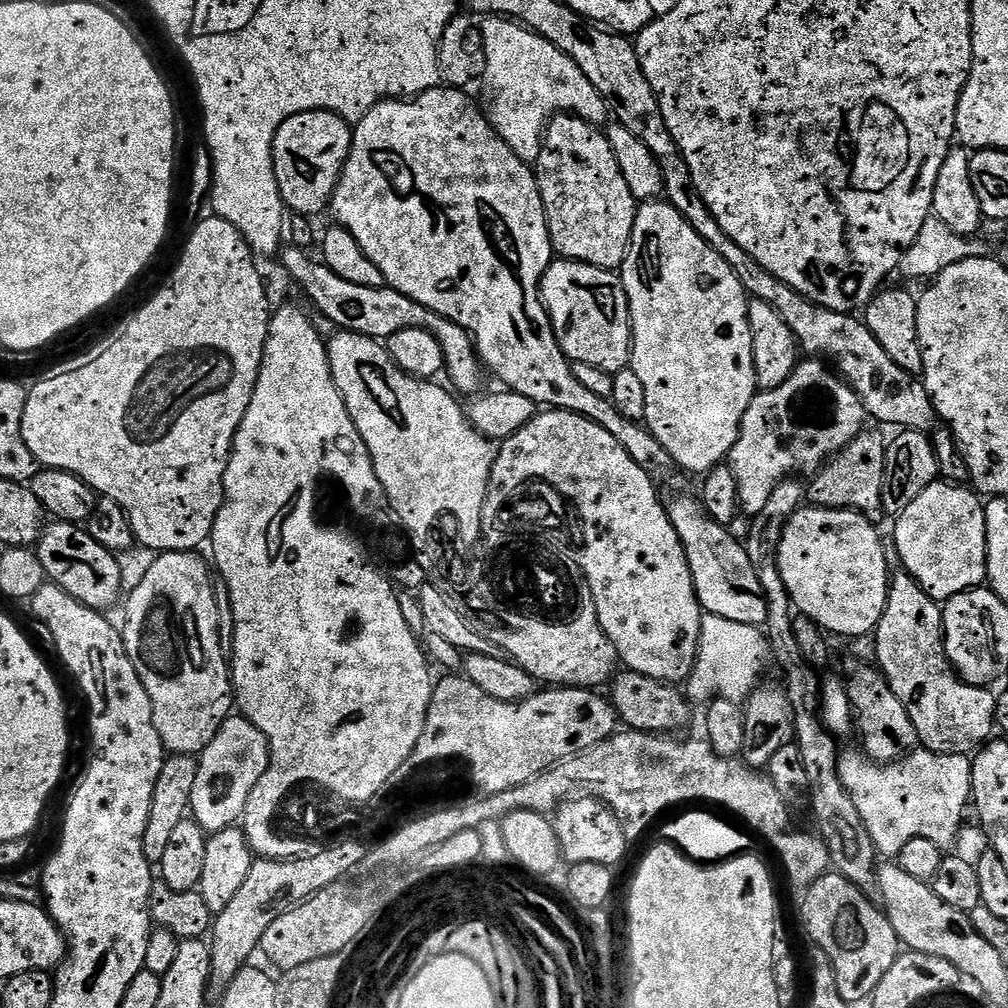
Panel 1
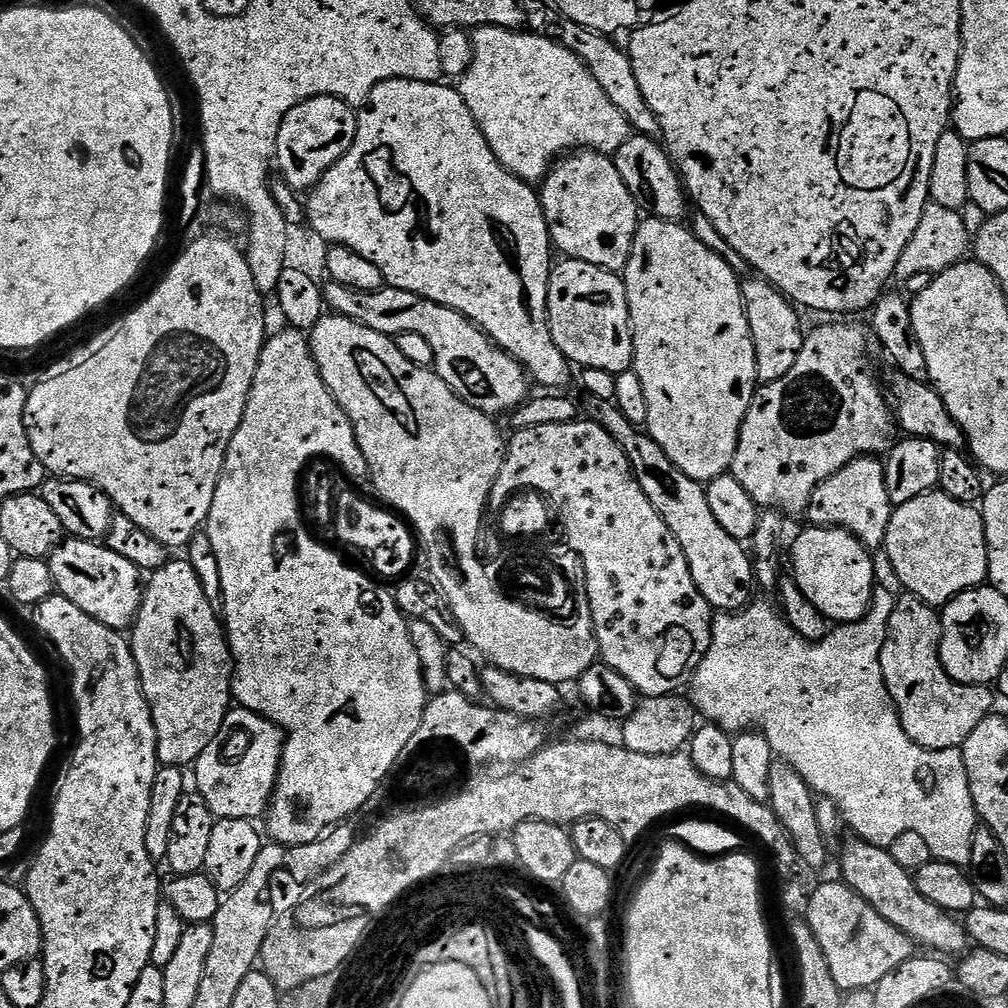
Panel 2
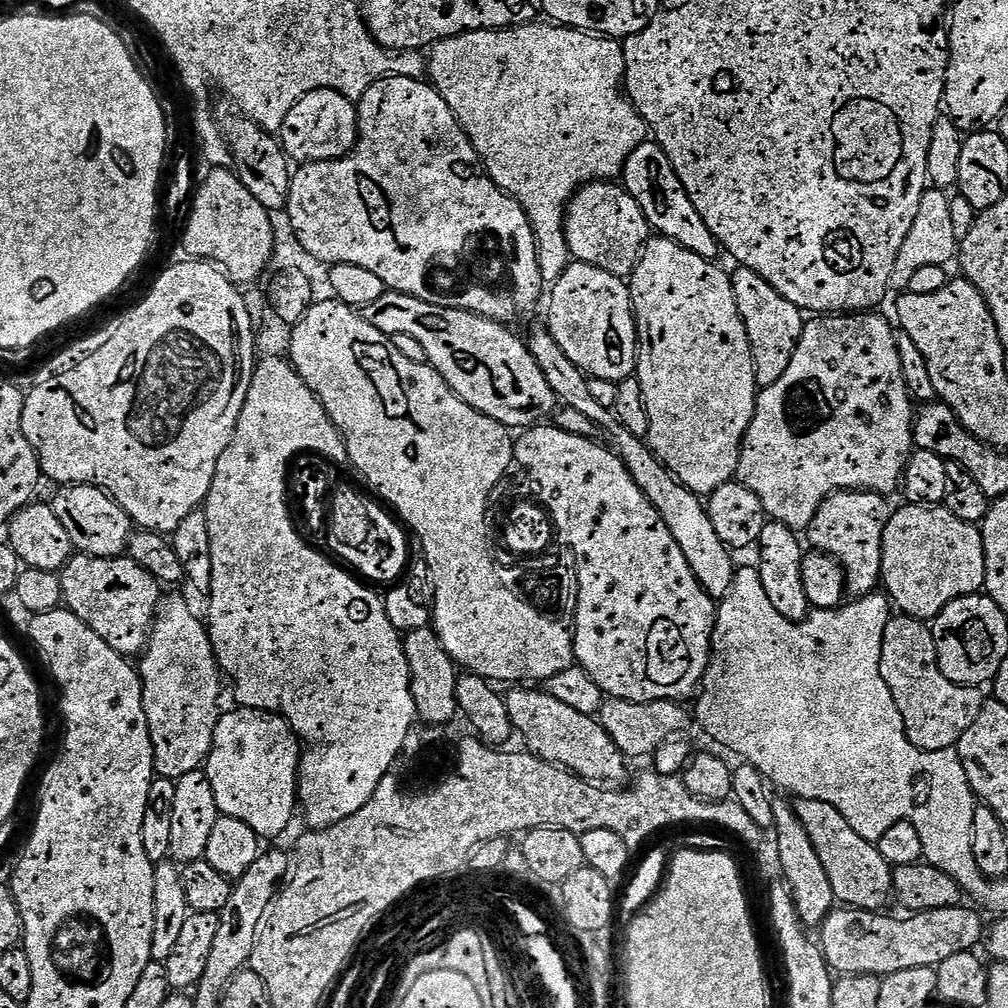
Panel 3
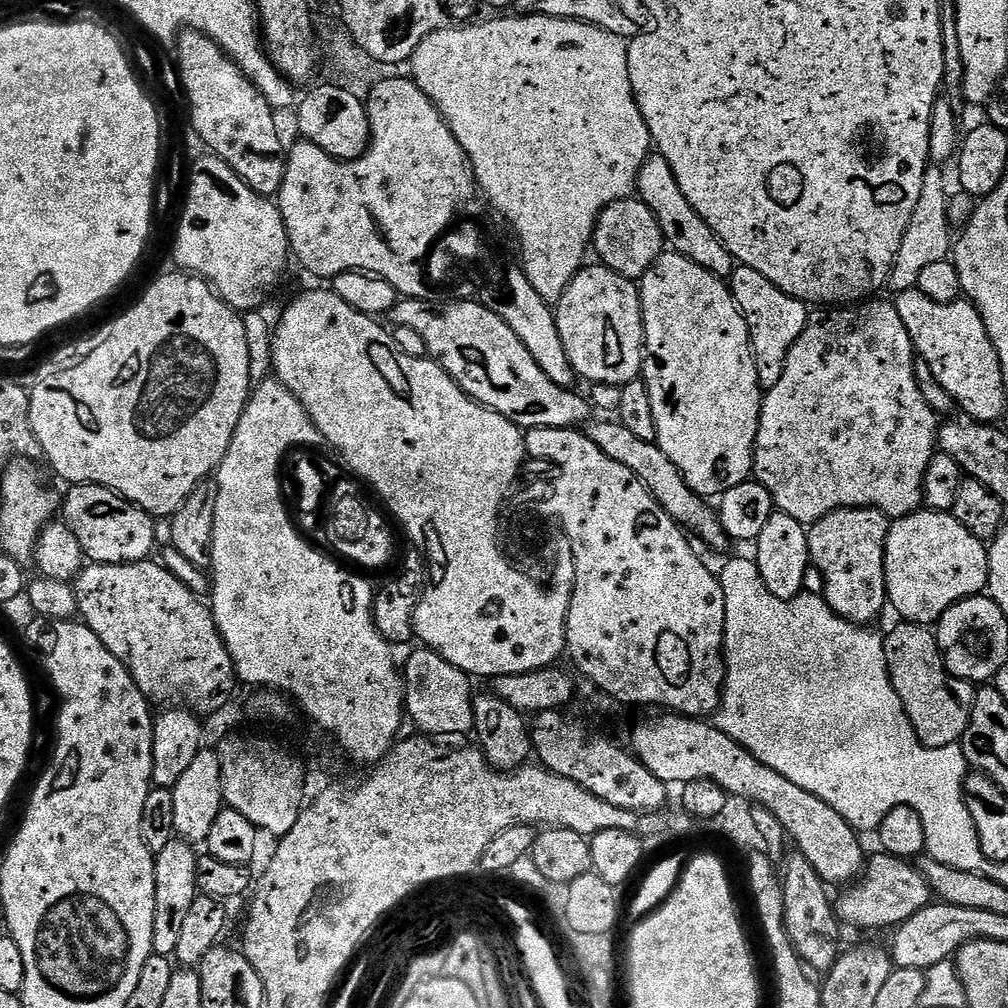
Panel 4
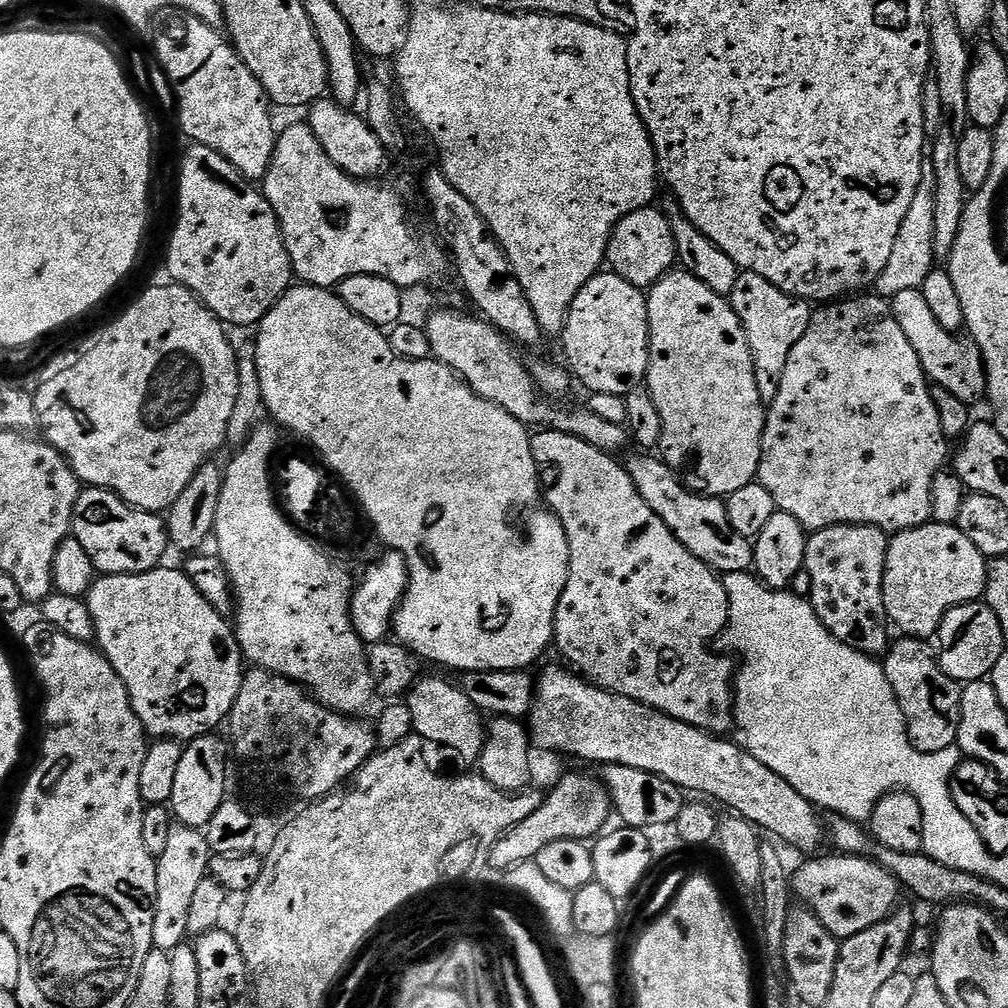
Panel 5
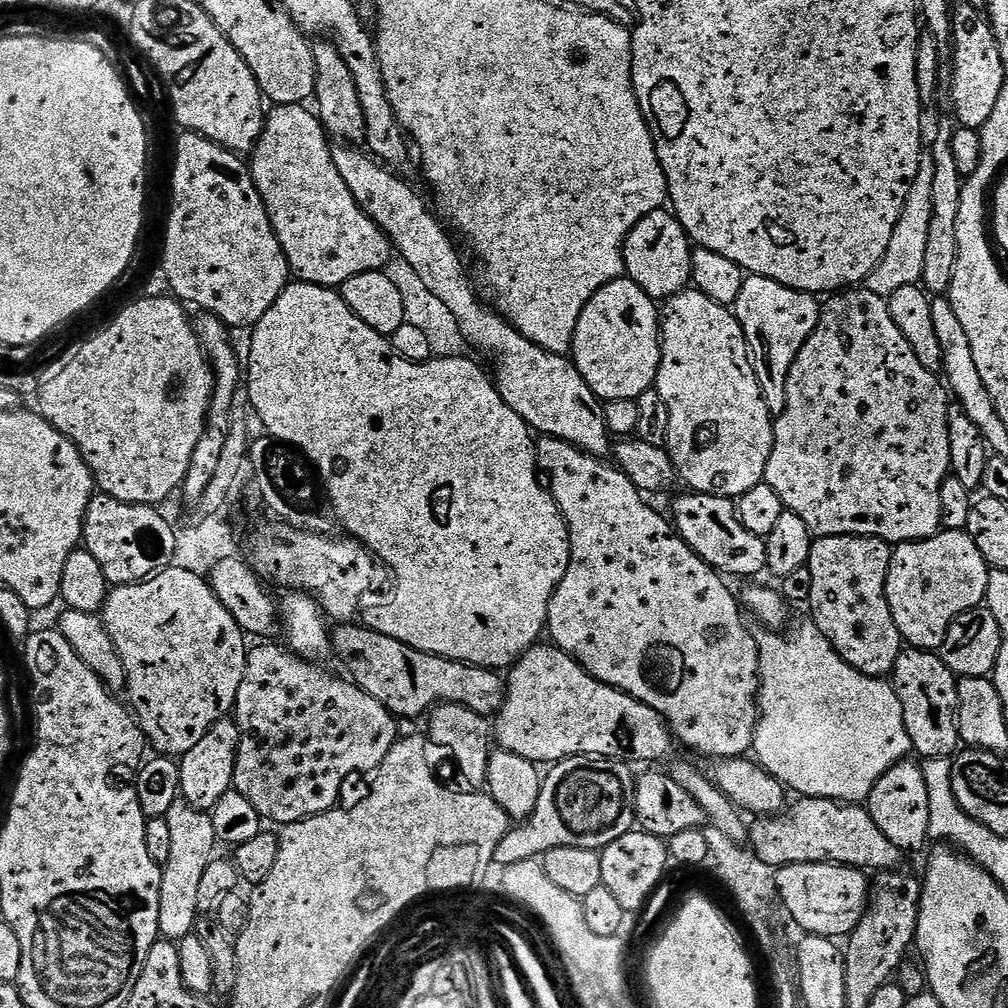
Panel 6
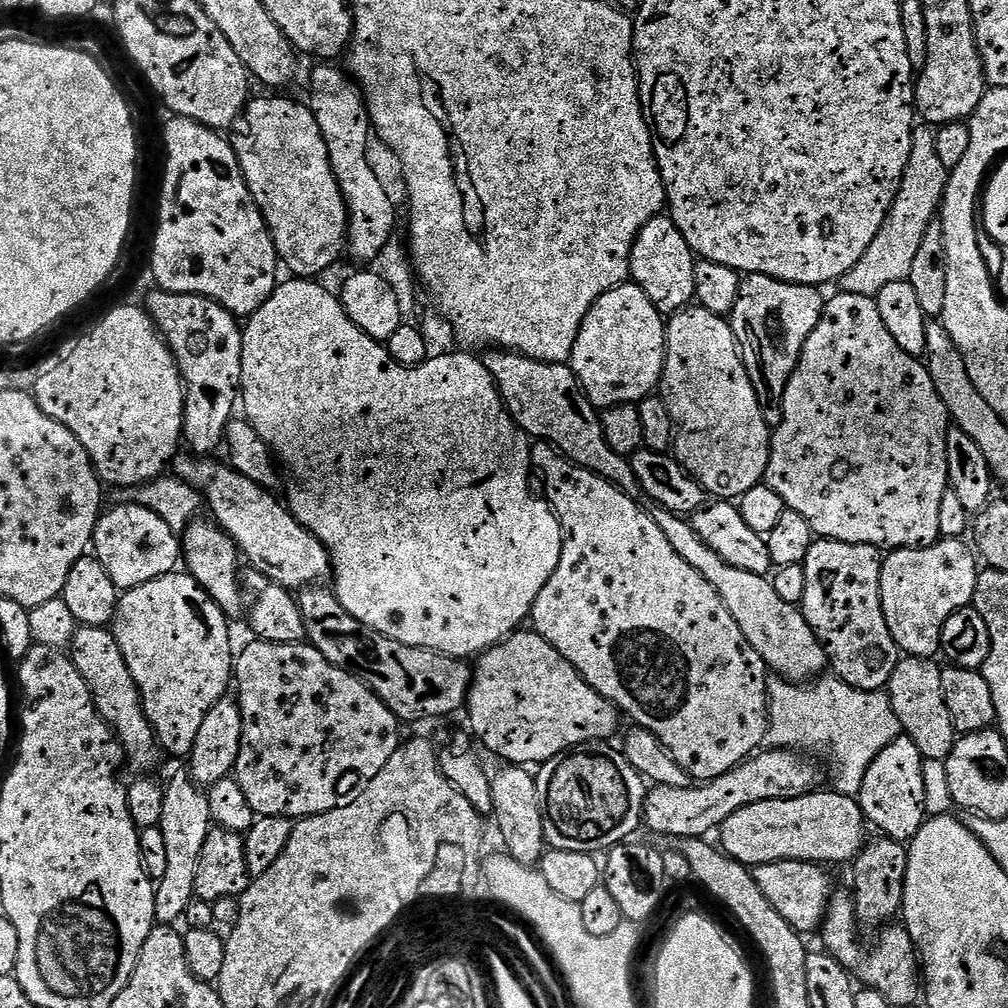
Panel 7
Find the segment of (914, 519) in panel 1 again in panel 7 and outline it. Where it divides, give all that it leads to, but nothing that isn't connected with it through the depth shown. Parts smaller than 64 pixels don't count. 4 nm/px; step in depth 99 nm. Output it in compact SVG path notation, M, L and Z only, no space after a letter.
M941 538L925 548L897 548L884 556L880 571L882 614L904 656L935 657L941 651L946 620L972 604L978 556L964 542L960 538Z

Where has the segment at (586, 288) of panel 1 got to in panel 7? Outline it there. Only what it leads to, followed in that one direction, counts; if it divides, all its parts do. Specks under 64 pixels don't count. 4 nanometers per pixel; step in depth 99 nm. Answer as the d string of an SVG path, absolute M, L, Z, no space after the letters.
M625 282L616 288L611 288L592 304L578 330L570 367L580 385L584 387L588 400L598 410L612 408L615 404L639 405L641 400L653 395L661 383L664 374L665 343L665 317L654 306L654 302L646 298L646 294L637 284Z

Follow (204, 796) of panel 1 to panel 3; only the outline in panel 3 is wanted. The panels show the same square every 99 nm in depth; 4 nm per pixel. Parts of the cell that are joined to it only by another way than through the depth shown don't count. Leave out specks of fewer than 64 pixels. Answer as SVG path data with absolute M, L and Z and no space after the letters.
M242 706L237 709L232 712L225 711L216 724L214 742L212 743L211 753L208 755L204 764L204 773L211 783L211 788L214 790L215 802L219 807L221 815L237 818L238 821L246 822L261 839L276 838L287 830L294 818L295 812L296 815L298 812L300 762L303 759L304 753L302 742L283 716L279 716L274 712L262 711L259 708L245 708Z

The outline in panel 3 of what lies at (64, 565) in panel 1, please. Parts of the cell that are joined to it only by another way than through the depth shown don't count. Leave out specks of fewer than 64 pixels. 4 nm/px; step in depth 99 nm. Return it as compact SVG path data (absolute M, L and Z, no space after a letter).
M83 554L73 555L59 573L59 578L64 604L69 612L82 618L90 630L97 632L111 648L123 656L136 658L143 653L162 604L160 581L130 559Z

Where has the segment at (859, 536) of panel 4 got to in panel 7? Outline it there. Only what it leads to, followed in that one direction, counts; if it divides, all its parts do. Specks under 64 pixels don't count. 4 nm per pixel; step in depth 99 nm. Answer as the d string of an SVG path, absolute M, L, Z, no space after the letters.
M823 538L812 543L803 563L806 570L806 594L802 611L806 622L823 644L831 671L836 671L833 673L839 679L863 692L887 689L890 678L902 659L901 650L894 642L890 626L886 626L886 618L882 614L880 571L883 565L881 549L873 544L851 544Z

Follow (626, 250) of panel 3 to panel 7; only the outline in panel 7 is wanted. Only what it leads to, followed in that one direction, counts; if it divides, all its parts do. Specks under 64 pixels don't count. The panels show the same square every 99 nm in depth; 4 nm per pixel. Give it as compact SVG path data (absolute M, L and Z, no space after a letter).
M661 214L650 218L638 234L630 254L630 280L637 284L654 302L662 314L680 312L695 301L694 270L698 257L682 238L682 230L672 220L671 215Z

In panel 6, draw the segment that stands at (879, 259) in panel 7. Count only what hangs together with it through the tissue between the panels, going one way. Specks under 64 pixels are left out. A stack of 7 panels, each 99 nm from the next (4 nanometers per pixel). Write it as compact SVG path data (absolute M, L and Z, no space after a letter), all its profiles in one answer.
M921 155L918 174L904 203L900 221L890 238L890 242L883 245L884 257L877 262L876 269L868 276L867 291L887 298L894 294L894 290L902 290L902 286L921 283L922 262L926 259L926 234L930 234L930 214L932 213L930 186L933 182L934 162L931 155Z

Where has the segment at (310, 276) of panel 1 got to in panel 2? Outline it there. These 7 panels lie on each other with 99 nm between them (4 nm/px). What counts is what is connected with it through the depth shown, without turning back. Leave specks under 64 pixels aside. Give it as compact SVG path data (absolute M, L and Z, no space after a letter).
M329 281L323 287L325 305L335 314L350 318L368 329L376 330L384 336L397 337L402 333L417 333L426 338L430 343L434 370L439 374L452 391L465 400L472 408L493 418L499 417L499 412L511 413L520 407L525 400L529 399L528 384L530 377L524 368L516 361L509 352L504 352L487 334L481 332L468 317L450 307L444 307L440 303L430 302L413 292L404 291L401 288L385 286L378 291L360 291L352 287L342 286L336 281Z

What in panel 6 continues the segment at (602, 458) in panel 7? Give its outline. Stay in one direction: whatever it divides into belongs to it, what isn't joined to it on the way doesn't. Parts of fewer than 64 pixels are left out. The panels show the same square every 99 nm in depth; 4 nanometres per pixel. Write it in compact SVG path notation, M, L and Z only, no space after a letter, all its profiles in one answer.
M340 142L337 145L332 148L334 166L338 166L338 174L342 174L342 182L346 182L346 186L350 186L350 194L354 194L360 207L384 231L384 235L391 240L393 249L399 254L399 257L408 262L410 266L414 266L415 273L422 278L422 283L427 290L430 290L431 294L434 294L434 298L438 298L443 305L449 308L450 314L454 314L465 345L469 349L477 348L478 351L485 352L488 356L496 355L494 383L500 392L500 397L506 402L506 406L510 406L510 410L514 410L514 414L521 416L533 433L540 436L553 436L555 440L564 440L567 444L574 445L575 448L589 452L591 456L607 457L607 452L608 455L610 452L610 444L608 448L610 433L604 421L601 401L590 390L590 386L586 386L575 363L567 355L559 356L553 352L542 350L542 346L527 340L499 312L493 310L489 305L488 309L486 305L480 304L471 282L468 281L468 272L464 269L464 264L460 261L455 246L452 245L451 238L444 233L444 228L440 225L441 217L439 215L436 217L428 209L427 202L406 181L399 180L392 172L387 172L387 170L392 170L373 159L367 151L359 152L356 149L359 147L348 142Z

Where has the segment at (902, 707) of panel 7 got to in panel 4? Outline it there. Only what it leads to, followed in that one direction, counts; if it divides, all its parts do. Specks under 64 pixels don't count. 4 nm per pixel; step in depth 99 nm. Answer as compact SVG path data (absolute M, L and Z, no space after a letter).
M900 622L897 625L892 633L884 636L888 677L892 679L892 685L898 698L902 698L904 712L910 718L912 728L916 731L916 737L927 748L945 748L955 744L964 735L966 726L970 722L976 688L971 683L960 680L948 672L944 664L944 657L941 656L937 633L931 627L907 622Z

